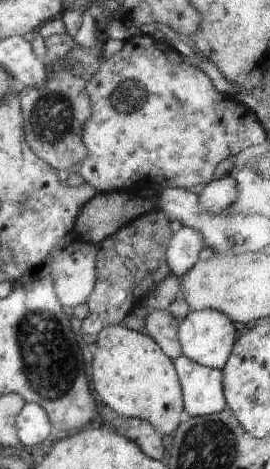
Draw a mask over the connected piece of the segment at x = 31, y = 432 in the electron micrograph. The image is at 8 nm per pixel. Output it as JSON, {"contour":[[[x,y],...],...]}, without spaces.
{"contour":[[[26,402],[24,409],[17,417],[18,438],[21,444],[35,447],[39,443],[49,443],[52,423],[47,412],[33,402]]]}

